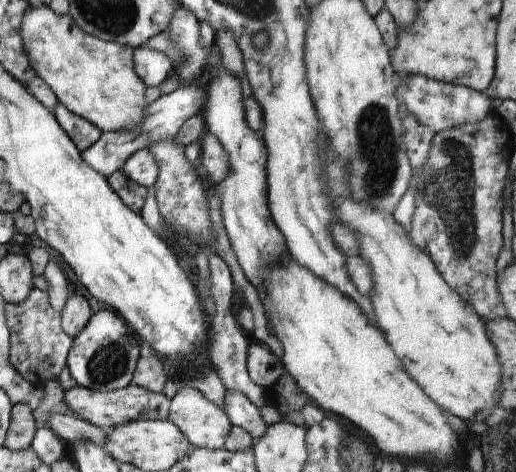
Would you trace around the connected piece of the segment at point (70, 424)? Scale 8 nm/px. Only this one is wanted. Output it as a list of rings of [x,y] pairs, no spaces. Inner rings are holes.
[[[61,414],[49,416],[49,426],[66,443],[75,443],[77,440],[89,440],[97,446],[105,444],[106,429],[79,419],[75,414]]]

